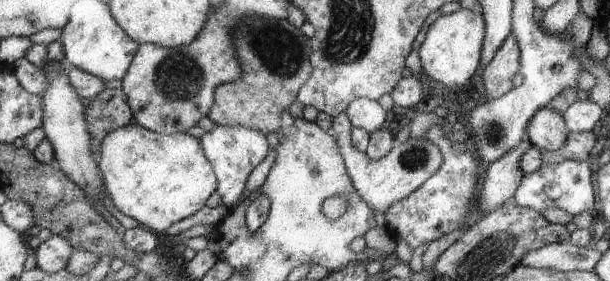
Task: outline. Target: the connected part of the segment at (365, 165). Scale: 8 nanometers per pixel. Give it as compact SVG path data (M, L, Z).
M345 113L333 117L333 125L329 129L329 133L337 139L337 145L341 147L341 157L343 157L343 165L345 171L349 173L349 179L353 183L353 187L357 189L357 193L361 195L361 199L375 211L385 215L387 209L403 199L407 199L419 185L423 185L443 163L439 149L429 143L425 137L415 137L415 139L407 139L403 145L395 143L395 147L383 157L383 159L369 159L365 153L357 151L353 147L351 141L351 121L347 119Z

